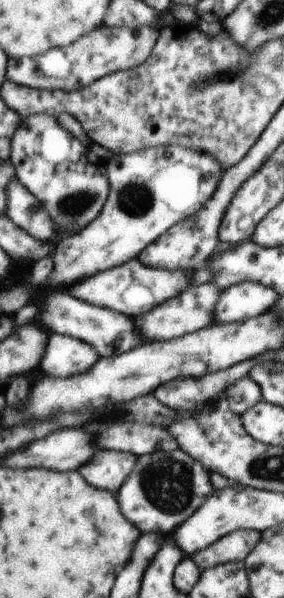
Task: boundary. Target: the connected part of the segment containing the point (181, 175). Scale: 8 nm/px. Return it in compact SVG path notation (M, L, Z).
M166 145L131 153L114 155L105 161L110 184L108 196L98 216L86 227L78 232L68 235L66 240L54 241L54 268L48 276L48 286L60 288L70 286L82 278L97 275L98 272L120 266L129 260L135 259L136 255L158 236L162 235L181 220L188 219L201 206L211 198L223 175L223 170L216 160L208 153L200 152L198 149L184 148L182 145Z

